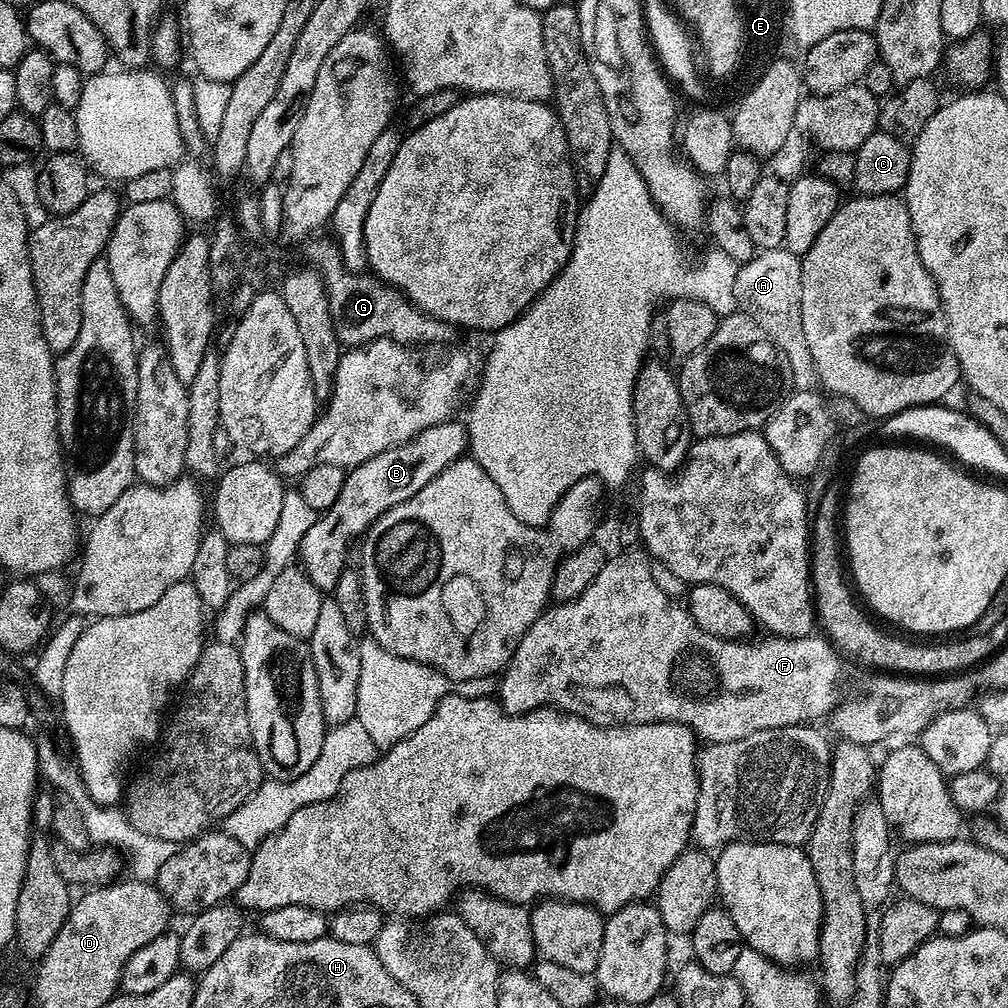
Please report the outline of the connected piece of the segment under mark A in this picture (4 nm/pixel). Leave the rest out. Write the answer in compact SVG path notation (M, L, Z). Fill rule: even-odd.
M766 248L757 251L749 261L741 263L734 278L734 294L739 311L745 316L751 316L754 322L762 326L762 330L774 342L774 346L784 355L788 364L788 373L792 376L792 388L796 390L812 390L817 387L816 367L810 354L810 346L806 346L806 334L802 331L802 266L801 257L790 249Z

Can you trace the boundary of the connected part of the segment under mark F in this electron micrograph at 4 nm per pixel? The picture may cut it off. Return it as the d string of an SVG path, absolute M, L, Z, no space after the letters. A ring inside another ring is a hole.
M643 547L616 554L605 559L598 578L576 600L545 608L522 634L522 642L498 676L498 703L505 712L520 716L547 706L601 726L669 720L686 726L709 744L738 742L738 738L758 734L758 730L820 722L816 720L831 713L841 657L823 635L786 638L768 634L765 640L751 642L714 638L699 628L683 603L675 604L675 599L660 589L653 561Z

